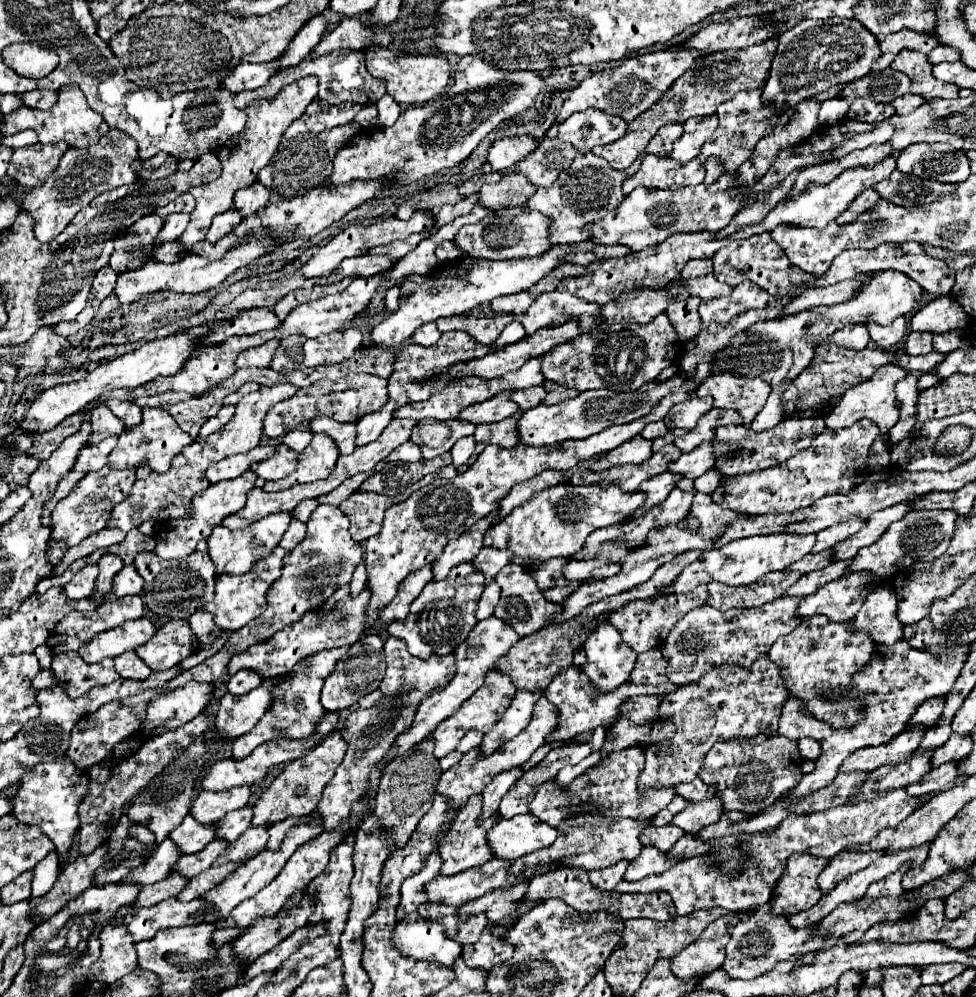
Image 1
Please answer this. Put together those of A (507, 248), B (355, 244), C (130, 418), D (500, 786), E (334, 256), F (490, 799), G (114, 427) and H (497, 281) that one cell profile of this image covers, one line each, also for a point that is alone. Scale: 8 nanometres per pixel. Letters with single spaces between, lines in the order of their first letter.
A
B E
C
D F
G
H

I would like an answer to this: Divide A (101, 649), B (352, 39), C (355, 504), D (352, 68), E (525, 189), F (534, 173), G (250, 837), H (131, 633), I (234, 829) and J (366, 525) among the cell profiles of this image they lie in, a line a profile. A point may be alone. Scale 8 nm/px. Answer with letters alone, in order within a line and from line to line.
A H
B
C J
D
E
F
G
I

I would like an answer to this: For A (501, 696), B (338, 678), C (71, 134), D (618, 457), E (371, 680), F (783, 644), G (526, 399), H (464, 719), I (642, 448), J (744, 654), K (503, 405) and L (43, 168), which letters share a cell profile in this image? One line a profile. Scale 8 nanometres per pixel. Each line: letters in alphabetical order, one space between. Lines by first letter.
A H
B E
C
D I
F
G
J
K
L

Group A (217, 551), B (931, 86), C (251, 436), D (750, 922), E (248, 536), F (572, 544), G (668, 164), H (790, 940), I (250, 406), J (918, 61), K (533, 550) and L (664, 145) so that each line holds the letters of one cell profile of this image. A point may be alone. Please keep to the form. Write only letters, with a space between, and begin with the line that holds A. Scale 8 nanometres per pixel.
A E
B J
C I
D H
F K
G
L

